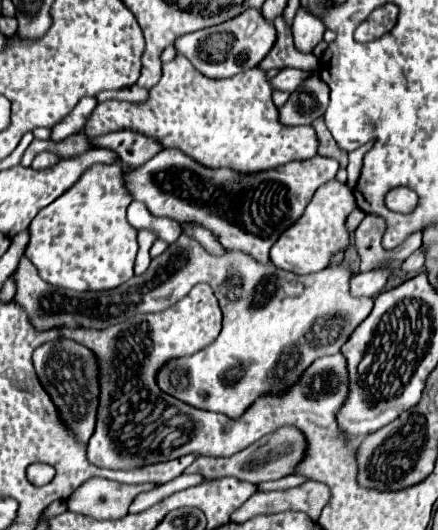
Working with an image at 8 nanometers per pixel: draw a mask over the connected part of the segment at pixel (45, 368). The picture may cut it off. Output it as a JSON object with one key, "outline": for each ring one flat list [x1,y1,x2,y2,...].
{"outline":[[54,340,38,346,32,355,33,365,38,379,46,392,52,396,62,420,78,436,80,442,88,442,96,426,98,410,98,362,90,348,74,340]]}

